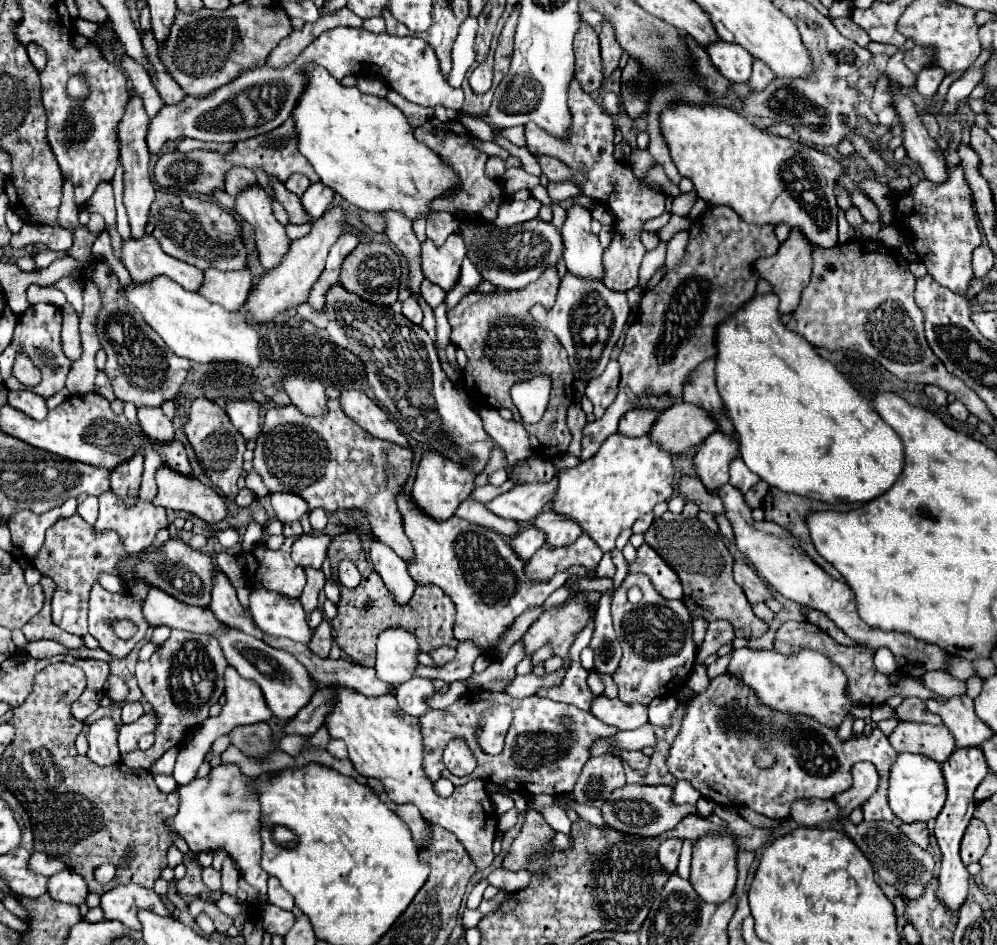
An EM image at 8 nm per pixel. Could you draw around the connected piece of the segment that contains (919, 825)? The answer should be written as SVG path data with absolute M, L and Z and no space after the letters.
M914 822L914 824L898 824L898 828L902 830L902 834L912 840L916 846L920 848L928 848L928 828L924 822Z

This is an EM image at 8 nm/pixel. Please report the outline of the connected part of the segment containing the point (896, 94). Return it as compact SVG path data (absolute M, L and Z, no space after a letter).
M890 82L892 100L904 124L904 148L908 152L908 158L922 168L926 180L934 184L944 184L948 180L948 168L946 168L946 158L942 148L934 138L928 136L912 100L894 86L896 84Z

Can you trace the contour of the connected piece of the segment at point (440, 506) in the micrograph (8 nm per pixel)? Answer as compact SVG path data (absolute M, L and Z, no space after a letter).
M428 452L418 466L418 476L412 488L412 500L416 508L420 508L426 516L430 516L432 520L444 522L452 518L460 502L468 498L468 494L474 488L474 478L476 476L470 476L470 472L466 472L464 468L458 468L458 464L446 460L444 456L438 456L436 452Z

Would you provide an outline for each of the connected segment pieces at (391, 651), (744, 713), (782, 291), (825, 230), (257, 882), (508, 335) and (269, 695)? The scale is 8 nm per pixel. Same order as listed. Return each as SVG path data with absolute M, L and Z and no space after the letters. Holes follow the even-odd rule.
M402 628L382 632L376 652L376 676L388 684L402 684L410 680L418 664L416 652L418 642L414 636L410 636L410 632L402 632Z
M720 674L710 678L704 692L694 692L688 698L680 734L670 750L668 768L676 780L688 780L706 800L726 808L748 806L768 818L784 820L794 800L828 800L842 794L852 786L852 766L856 762L872 762L880 774L880 786L872 802L862 804L864 820L892 822L894 814L886 804L886 784L894 756L898 756L898 752L878 728L874 728L868 738L862 734L858 738L852 736L848 742L840 742L836 730L822 728L816 720L782 716L782 712L762 708L746 686L740 686L728 674ZM762 748L770 748L770 752L778 756L778 762L770 770L760 770L754 764L754 752Z
M792 230L790 238L780 246L776 256L756 260L756 264L752 264L752 268L756 270L758 278L766 280L772 286L772 292L780 298L778 312L790 314L798 306L802 288L806 288L806 284L810 282L810 244L806 244L806 240L802 240L802 236L798 236L798 232Z
M678 106L664 110L662 132L678 172L692 180L698 196L708 206L730 206L744 222L756 226L788 224L790 228L798 228L812 246L838 246L838 206L832 190L838 176L844 172L844 166L832 156L802 142L758 130L744 116L724 106Z
M220 764L220 766L212 768L206 778L196 778L190 784L178 788L180 810L172 820L168 820L168 826L174 828L186 840L190 850L196 852L196 854L198 852L212 852L216 848L226 850L238 862L242 878L250 886L262 890L260 900L258 900L258 908L260 908L260 906L266 904L266 880L268 880L268 874L260 868L260 856L262 856L262 846L260 846L260 802L258 802L256 792L250 788L248 780L250 778L246 778L238 770L236 764Z
M548 268L536 282L522 290L496 289L492 294L471 292L458 302L458 306L448 310L448 322L452 326L450 342L462 348L468 356L468 364L464 368L464 388L472 400L484 402L492 408L508 408L514 414L514 422L520 422L522 418L510 398L510 388L516 382L524 382L540 374L552 380L550 402L542 420L528 426L532 450L542 456L564 454L572 440L566 426L566 412L574 400L574 378L570 376L566 350L552 332L534 326L530 318L530 308L534 304L542 304L544 308L554 306L558 284L560 278L556 268ZM552 420L558 420L558 426L550 426Z
M230 628L230 632L222 632L222 636L216 636L216 638L220 640L220 646L224 650L228 664L234 666L240 676L258 682L274 718L278 718L280 722L288 722L310 702L316 688L314 688L306 668L294 656L290 656L288 652L274 650L266 642L252 638L236 628Z

